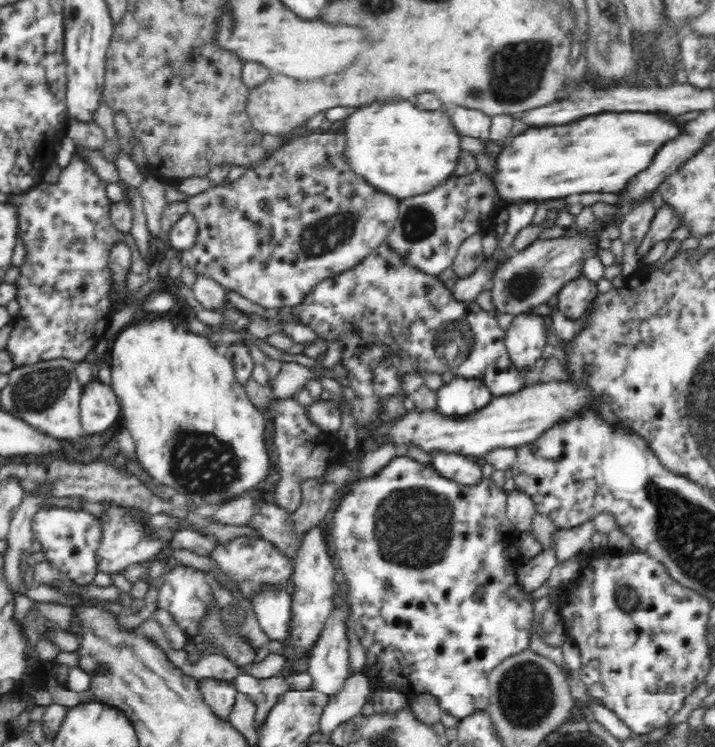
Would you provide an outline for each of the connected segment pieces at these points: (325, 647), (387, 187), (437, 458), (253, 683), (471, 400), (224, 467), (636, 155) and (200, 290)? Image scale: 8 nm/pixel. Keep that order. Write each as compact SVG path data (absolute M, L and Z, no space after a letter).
M332 613L318 634L308 655L307 672L312 677L310 688L326 696L338 694L350 674L349 641L344 635L342 613Z
M372 99L366 105L355 107L354 112L344 120L345 125L338 130L343 136L342 162L354 176L366 181L366 184L378 189L380 193L396 196L398 200L426 194L434 186L442 184L455 169L460 151L458 132L445 112L422 110L408 102L408 99Z
M428 450L428 464L438 470L444 478L464 485L474 484L482 477L480 466L458 452L445 450Z
M241 673L233 679L232 683L236 687L236 691L248 694L258 708L256 722L254 722L256 729L264 722L270 709L277 702L277 697L288 691L286 690L288 686L278 686L278 682L274 682L274 678L278 678L278 676L258 679L249 673Z
M456 376L435 392L434 412L450 418L462 417L480 410L492 398L482 382Z
M158 315L155 318L139 318L126 325L118 336L114 336L114 340L110 343L108 349L110 349L109 368L112 373L110 386L121 406L121 417L124 418L126 423L123 429L134 439L136 454L143 464L143 468L148 468L148 474L152 478L156 478L158 482L166 487L173 488L180 498L191 499L196 505L202 507L202 510L228 501L234 496L252 489L258 482L265 479L269 469L269 457L263 440L268 418L266 418L263 410L257 409L250 402L244 385L239 384L235 378L235 371L230 360L218 348L214 347L208 337L200 336L188 330L186 321L172 320L172 318L166 318L166 315Z
M602 113L583 117L566 124L530 126L520 134L509 137L502 143L502 150L492 154L492 172L486 176L487 188L494 192L492 201L502 200L510 205L537 203L548 199L576 199L584 192L618 193L626 182L644 170L654 154L666 140L678 134L678 125L674 125L658 113Z
M199 276L193 286L193 292L196 300L208 310L216 311L222 309L225 312L226 309L234 309L234 311L242 313L242 317L246 319L246 326L254 322L254 318L256 318L257 312L254 314L253 312L239 310L231 301L231 298L228 298L228 291L223 289L218 283L210 280L210 277Z

